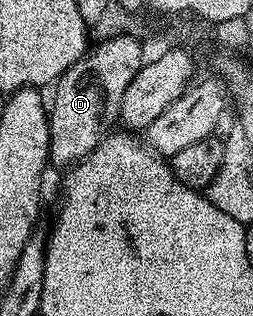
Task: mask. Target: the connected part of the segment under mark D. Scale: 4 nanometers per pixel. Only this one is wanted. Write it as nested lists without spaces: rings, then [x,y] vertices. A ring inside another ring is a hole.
[[[116,34],[113,38],[98,43],[97,46],[95,43],[84,57],[77,60],[61,78],[56,79],[54,83],[56,95],[50,98],[50,113],[48,115],[48,127],[52,137],[48,152],[55,165],[57,162],[58,165],[64,166],[63,168],[68,168],[81,162],[115,127],[112,125],[117,125],[122,100],[126,96],[126,88],[130,88],[134,76],[138,76],[141,66],[144,65],[142,50],[139,37],[135,38],[132,34]]]

